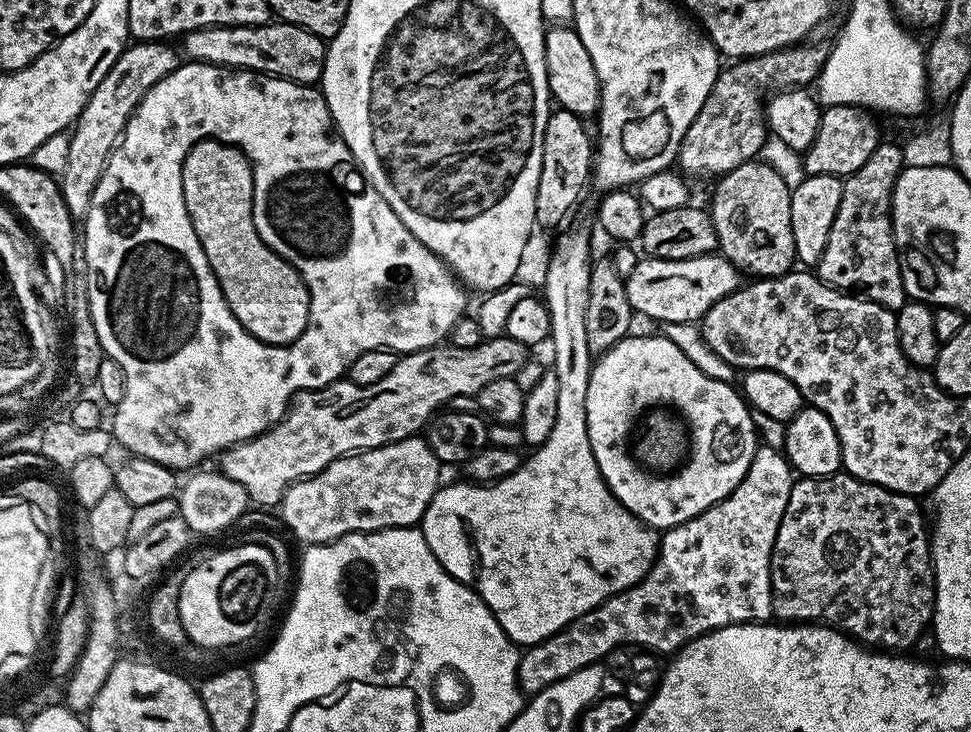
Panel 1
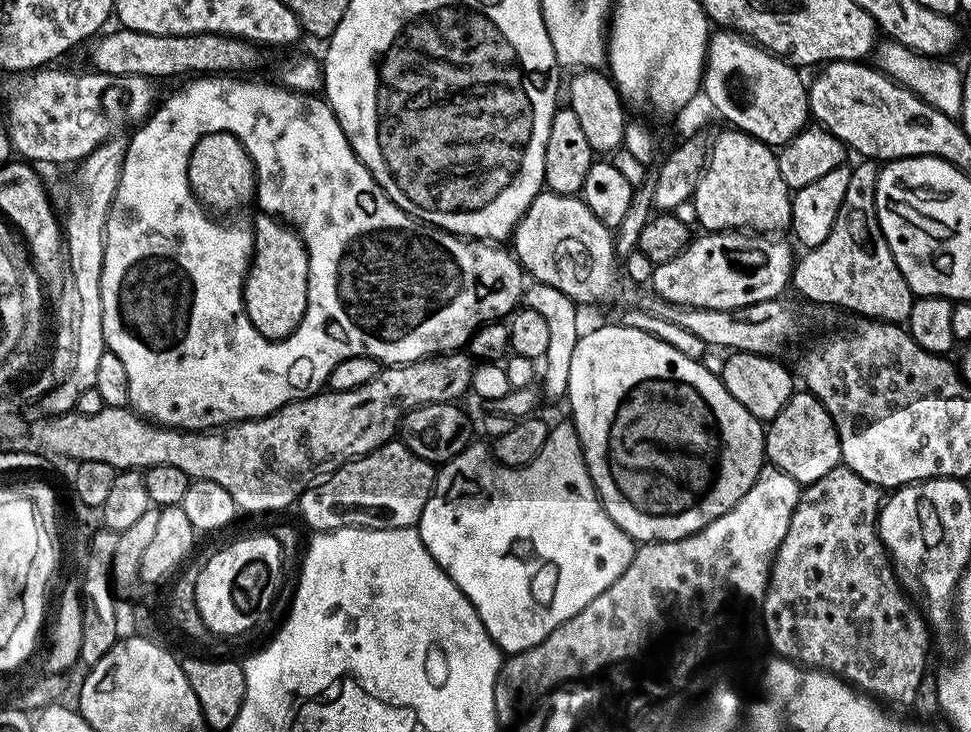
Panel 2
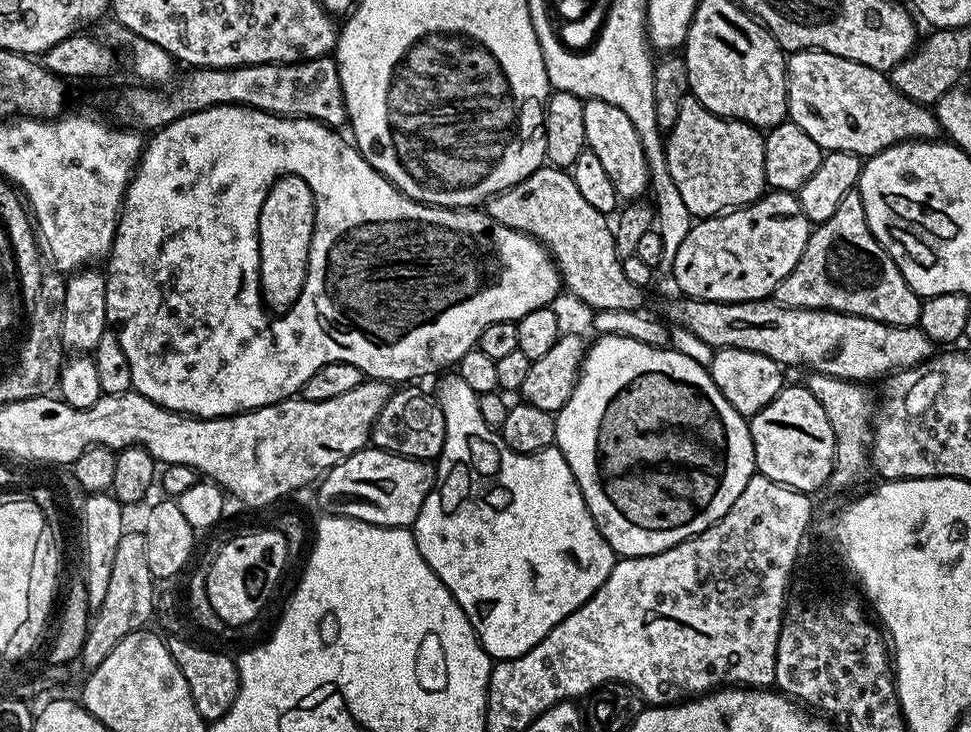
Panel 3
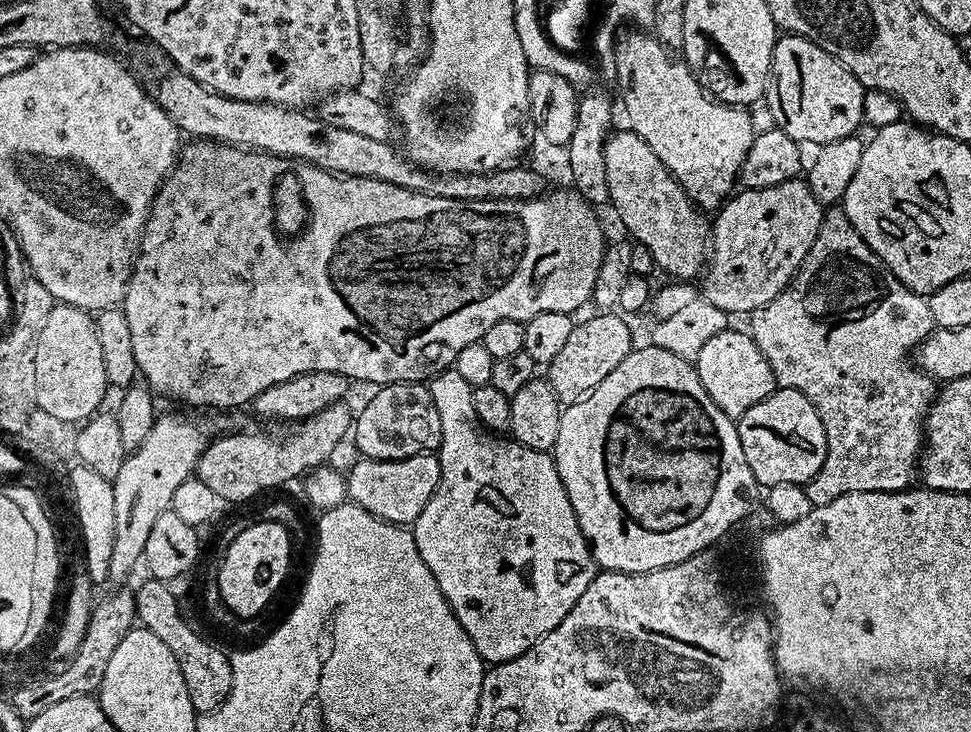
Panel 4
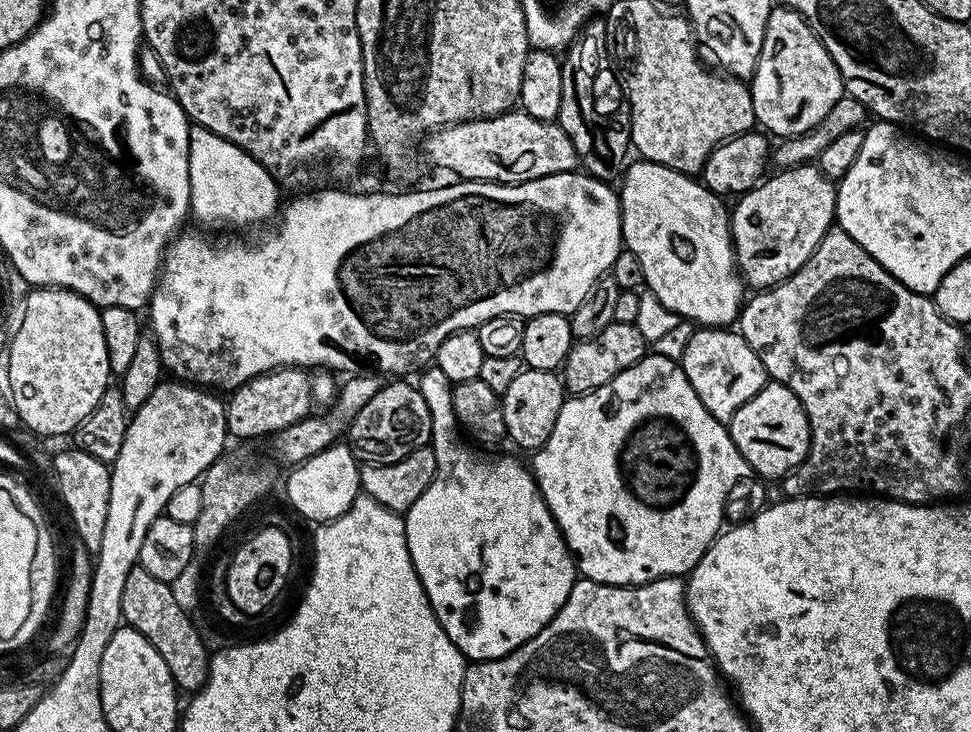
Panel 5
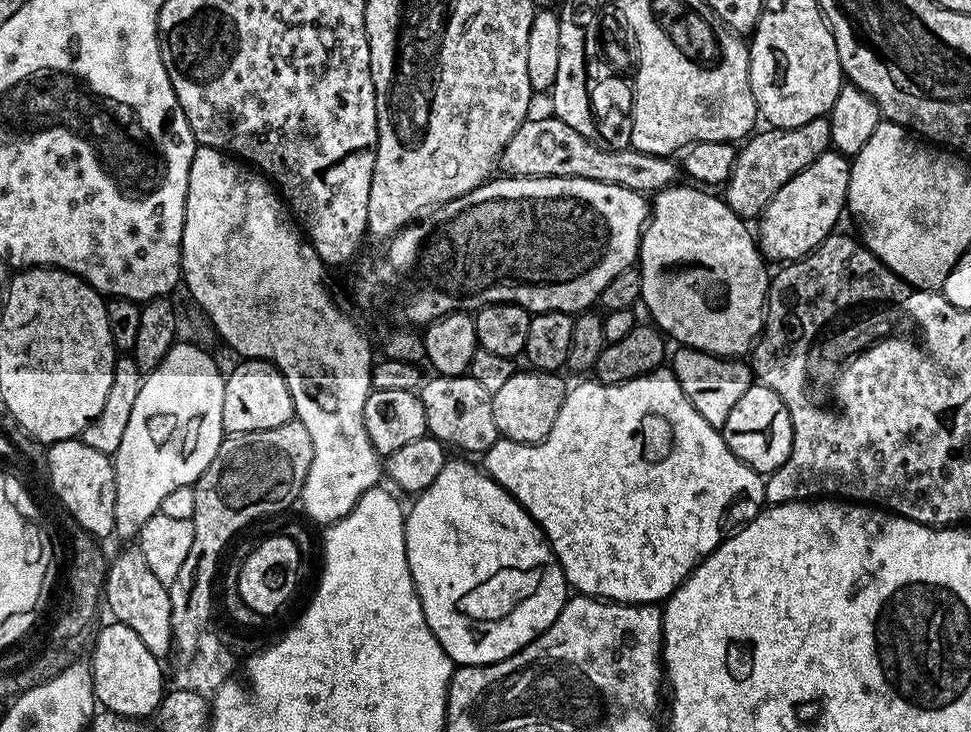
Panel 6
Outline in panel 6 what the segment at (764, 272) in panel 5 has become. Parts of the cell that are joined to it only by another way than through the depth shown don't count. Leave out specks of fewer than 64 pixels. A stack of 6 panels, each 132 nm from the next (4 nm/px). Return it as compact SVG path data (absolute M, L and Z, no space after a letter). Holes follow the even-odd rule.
M827 150L813 164L794 174L770 198L769 204L758 217L758 247L769 261L801 260L826 237L833 235L835 228L832 227L839 222L840 215L843 217L846 212L851 169L849 157L835 150Z

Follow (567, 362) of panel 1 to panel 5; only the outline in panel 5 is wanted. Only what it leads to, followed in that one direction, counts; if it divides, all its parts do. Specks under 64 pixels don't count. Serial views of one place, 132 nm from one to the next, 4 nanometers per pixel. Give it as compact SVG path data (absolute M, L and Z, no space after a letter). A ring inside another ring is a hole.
M435 366L425 367L419 376L418 387L430 410L430 447L436 469L430 486L404 516L410 558L450 642L454 642L469 661L497 660L521 648L556 617L578 579L578 565L542 498L529 465L512 456L491 456L488 453L491 451L465 439L454 414L452 381Z

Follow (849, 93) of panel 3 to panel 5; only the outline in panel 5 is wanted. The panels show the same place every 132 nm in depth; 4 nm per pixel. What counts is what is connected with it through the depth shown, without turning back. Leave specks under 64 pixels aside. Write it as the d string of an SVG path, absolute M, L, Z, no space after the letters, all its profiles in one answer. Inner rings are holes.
M787 6L773 7L766 22L766 34L750 87L756 124L776 138L800 136L811 131L845 95L844 79L840 77L834 58L830 58L812 27Z

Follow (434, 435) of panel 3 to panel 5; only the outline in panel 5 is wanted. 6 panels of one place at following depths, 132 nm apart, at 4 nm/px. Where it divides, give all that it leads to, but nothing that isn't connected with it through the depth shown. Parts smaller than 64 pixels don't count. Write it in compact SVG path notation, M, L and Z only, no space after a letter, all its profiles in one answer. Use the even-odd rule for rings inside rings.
M408 382L385 383L378 390L378 394L374 394L374 398L370 398L370 402L366 402L366 406L362 406L362 410L358 410L354 422L346 433L346 443L352 449L357 461L364 464L393 464L406 458L410 453L417 452L420 448L429 447L432 439L430 410L422 398L419 387L412 385L411 388L410 385L404 383Z

